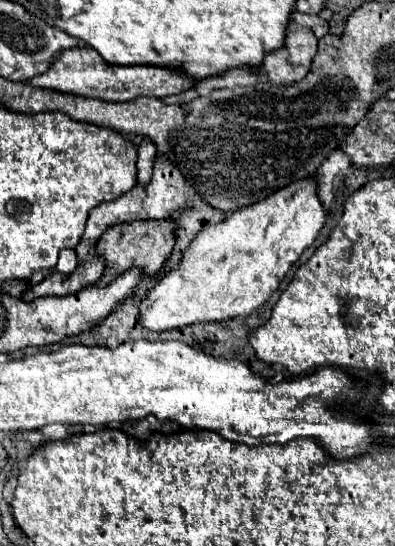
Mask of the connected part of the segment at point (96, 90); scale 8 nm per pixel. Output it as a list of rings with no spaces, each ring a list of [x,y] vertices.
[[[92,47],[66,49],[64,53],[58,55],[58,59],[50,65],[50,69],[44,75],[34,77],[30,83],[36,87],[46,87],[46,89],[102,99],[102,101],[110,101],[110,99],[130,101],[140,95],[162,99],[166,95],[176,95],[176,93],[182,93],[182,91],[194,87],[194,81],[188,81],[188,77],[184,77],[184,73],[176,73],[172,69],[160,69],[160,67],[148,67],[148,65],[132,65],[132,67],[108,65],[108,63],[94,65],[94,49]]]

